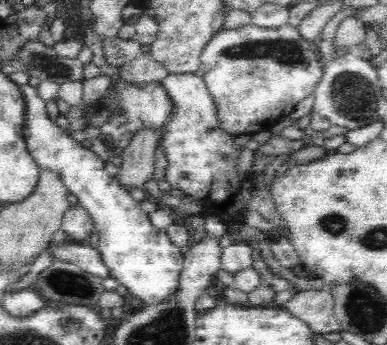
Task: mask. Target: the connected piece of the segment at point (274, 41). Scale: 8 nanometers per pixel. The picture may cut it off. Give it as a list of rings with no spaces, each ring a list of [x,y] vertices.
[[[289,23],[279,29],[248,24],[237,29],[218,30],[204,47],[200,62],[200,69],[206,71],[201,78],[214,97],[220,124],[233,137],[280,127],[296,105],[315,90],[324,73],[314,47]]]

